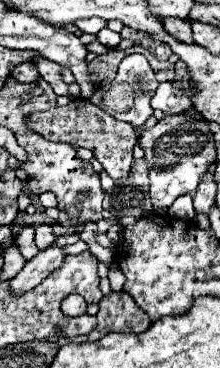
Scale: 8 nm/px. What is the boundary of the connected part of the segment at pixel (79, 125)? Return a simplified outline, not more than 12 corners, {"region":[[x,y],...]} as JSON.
{"region":[[89,100],[31,112],[27,128],[91,148],[105,172],[127,178],[135,128]]}

